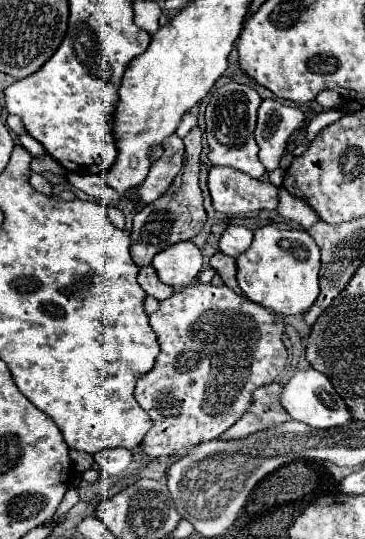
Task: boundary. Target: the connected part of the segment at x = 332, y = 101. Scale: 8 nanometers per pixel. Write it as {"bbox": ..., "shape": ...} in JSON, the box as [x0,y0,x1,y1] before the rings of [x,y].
{"bbox":[316,90,342,110],"shape":[[[322,90],[322,92],[316,96],[316,102],[318,102],[322,108],[326,108],[326,110],[330,110],[330,108],[340,108],[340,106],[342,106],[342,98],[340,98],[340,94],[334,92],[334,90]]]}

